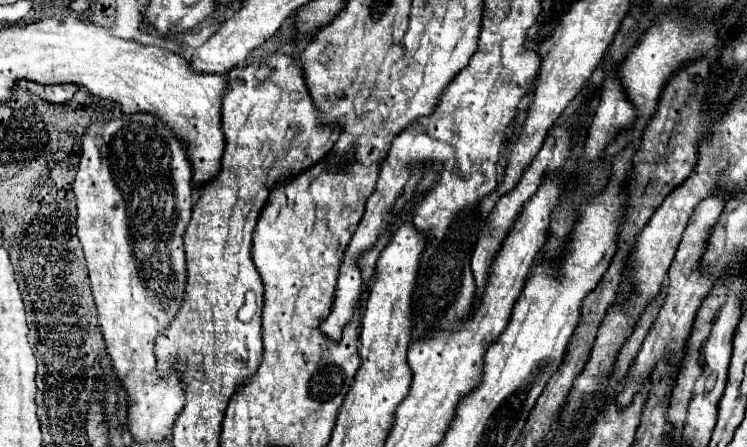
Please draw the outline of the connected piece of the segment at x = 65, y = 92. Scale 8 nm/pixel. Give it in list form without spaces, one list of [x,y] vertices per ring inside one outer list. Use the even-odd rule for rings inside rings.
[[[25,82],[25,86],[27,86],[29,92],[37,94],[39,98],[43,98],[47,102],[53,102],[53,104],[65,104],[77,92],[75,84],[51,84],[51,86],[45,86],[45,84],[37,84],[37,82]]]

